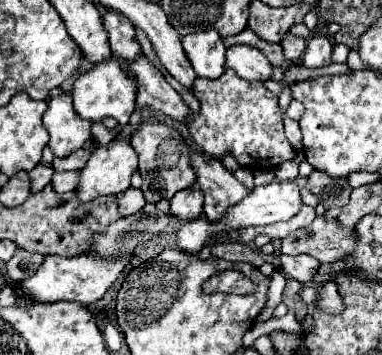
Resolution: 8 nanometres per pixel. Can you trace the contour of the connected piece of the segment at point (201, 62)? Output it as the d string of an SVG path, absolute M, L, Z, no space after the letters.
M217 30L197 32L183 38L185 54L197 76L215 80L225 70L225 46Z

